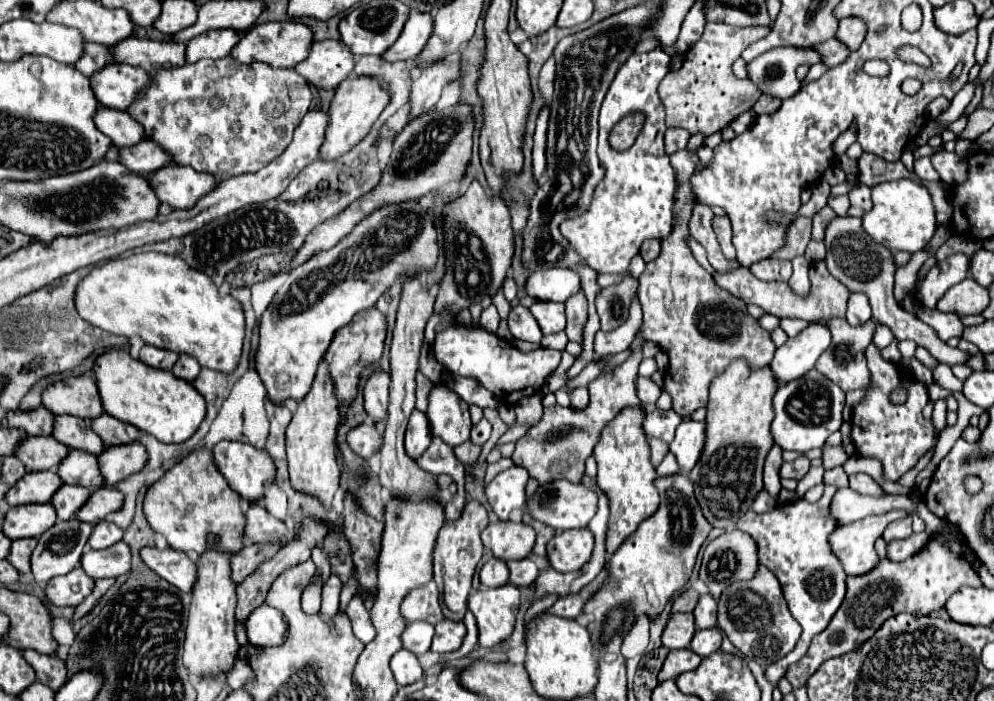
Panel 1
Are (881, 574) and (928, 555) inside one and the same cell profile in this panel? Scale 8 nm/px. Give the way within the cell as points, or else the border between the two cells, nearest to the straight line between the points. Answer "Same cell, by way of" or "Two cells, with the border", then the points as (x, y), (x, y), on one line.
Same cell, by way of (904, 566)

